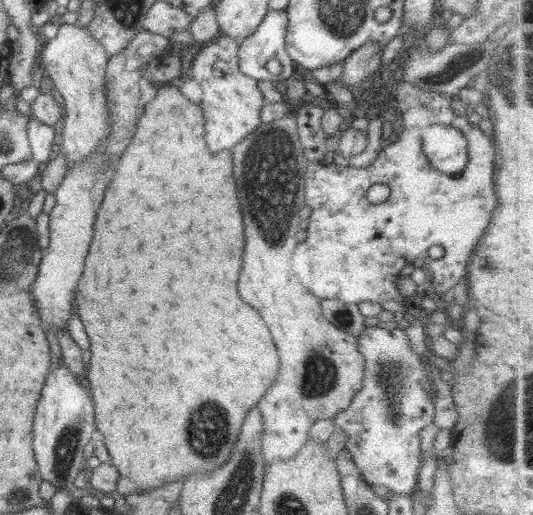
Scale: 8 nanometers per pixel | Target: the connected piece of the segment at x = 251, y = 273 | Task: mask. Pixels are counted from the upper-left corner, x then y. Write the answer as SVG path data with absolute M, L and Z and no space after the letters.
M294 114L283 119L262 123L233 149L233 173L237 183L237 197L241 201L243 225L245 225L245 249L243 249L243 267L239 275L239 295L249 303L267 323L273 333L273 341L281 359L281 373L273 387L257 403L263 415L263 433L261 445L267 465L271 461L287 461L299 453L309 435L309 427L317 419L331 419L337 413L351 405L355 394L363 387L363 369L365 358L358 350L358 336L341 331L330 324L322 314L320 299L313 295L295 275L292 266L293 252L298 244L297 233L301 233L301 209L306 205L305 174L308 159L304 154L298 130L295 127Z

